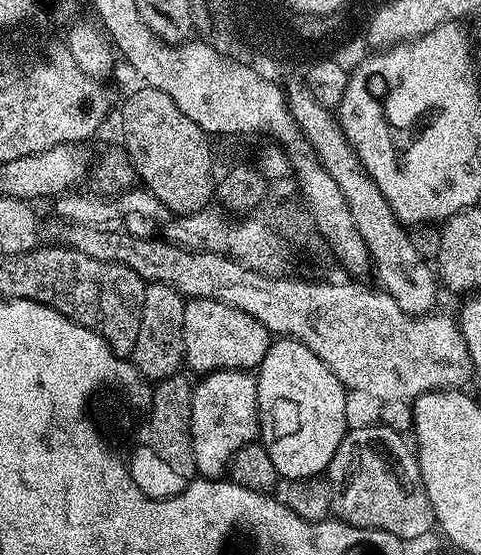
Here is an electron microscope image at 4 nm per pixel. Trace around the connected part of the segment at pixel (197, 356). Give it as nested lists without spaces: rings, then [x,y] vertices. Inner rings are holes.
[[[204,298],[190,299],[183,307],[183,361],[188,371],[196,370],[196,375],[212,374],[214,370],[254,371],[265,360],[265,352],[272,341],[272,335],[267,329],[257,320],[253,320],[249,312],[241,312],[241,308]]]

